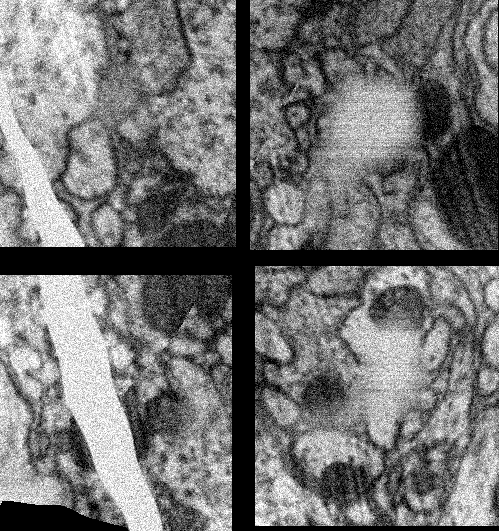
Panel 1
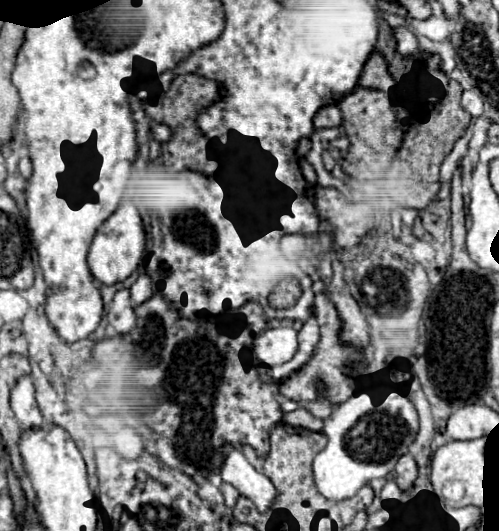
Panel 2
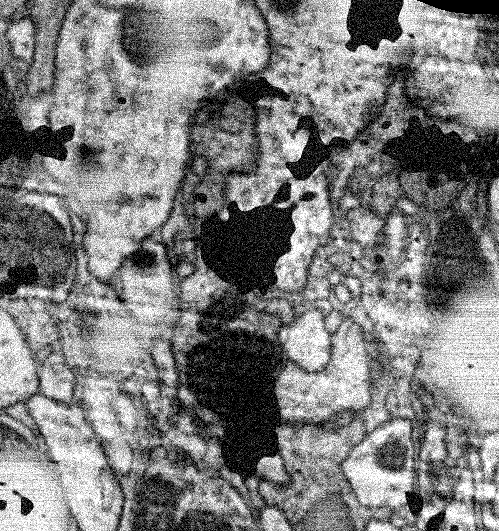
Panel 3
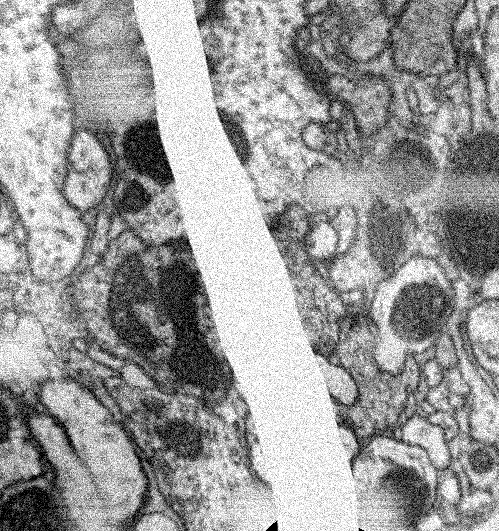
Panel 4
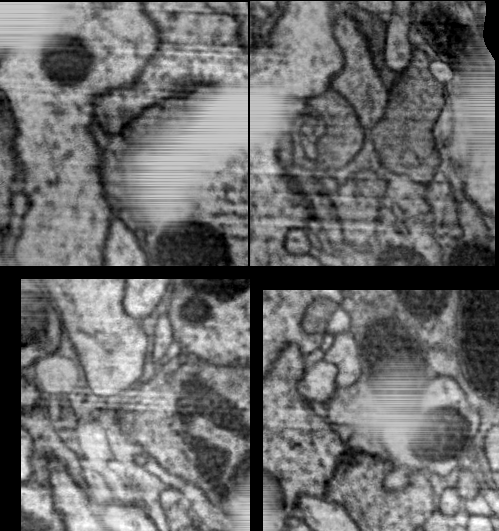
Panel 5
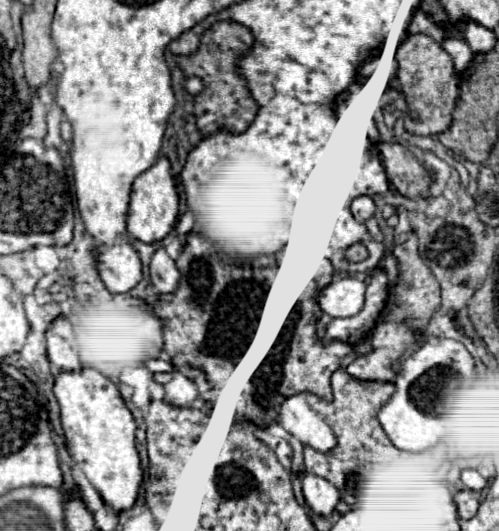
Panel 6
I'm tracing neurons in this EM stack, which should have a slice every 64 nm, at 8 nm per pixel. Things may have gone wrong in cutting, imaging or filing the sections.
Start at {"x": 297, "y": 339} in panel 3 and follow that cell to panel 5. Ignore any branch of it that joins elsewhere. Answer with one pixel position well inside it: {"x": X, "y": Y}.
{"x": 318, "y": 385}

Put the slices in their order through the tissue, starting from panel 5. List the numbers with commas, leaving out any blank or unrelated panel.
5, 4, 2, 6, 1, 3

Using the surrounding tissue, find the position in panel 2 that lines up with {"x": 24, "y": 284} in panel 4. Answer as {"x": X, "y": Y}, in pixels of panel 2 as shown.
{"x": 39, "y": 338}

